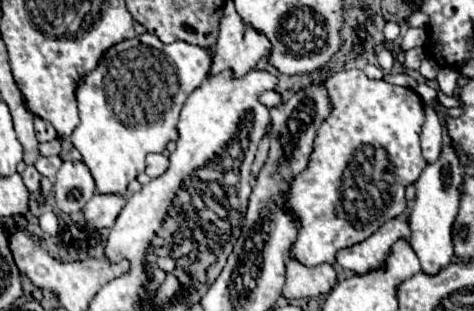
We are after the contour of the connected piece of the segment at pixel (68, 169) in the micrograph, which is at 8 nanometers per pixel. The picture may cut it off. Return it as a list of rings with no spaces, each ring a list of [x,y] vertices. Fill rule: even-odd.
[[[63,162],[55,176],[53,192],[59,210],[73,214],[83,210],[95,194],[95,180],[83,162]]]

